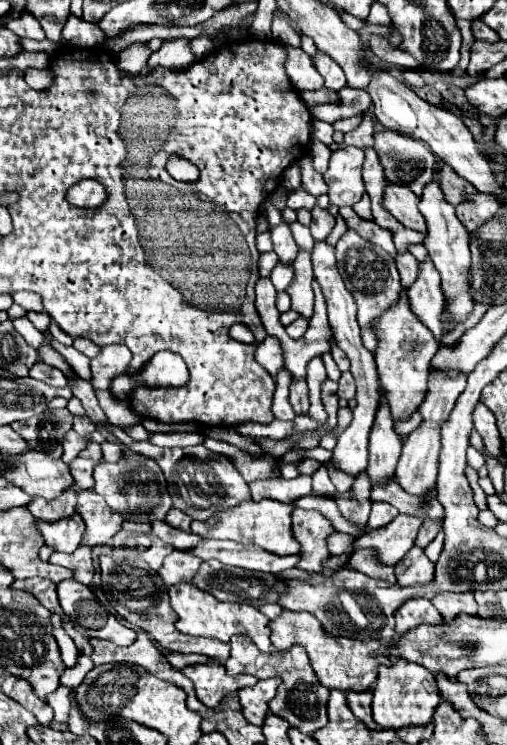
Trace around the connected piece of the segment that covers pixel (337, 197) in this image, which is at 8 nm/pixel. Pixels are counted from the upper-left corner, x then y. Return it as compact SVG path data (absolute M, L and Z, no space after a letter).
M347 146L331 154L329 170L325 172L325 182L329 186L329 200L335 206L353 206L365 194L365 184L361 178L363 150Z

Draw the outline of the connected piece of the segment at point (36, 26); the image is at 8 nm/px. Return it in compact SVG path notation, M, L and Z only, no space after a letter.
M23 14L15 20L11 20L7 24L7 28L11 32L15 32L19 38L33 38L33 40L43 40L45 32L41 28L41 24L37 22L37 18L33 14Z

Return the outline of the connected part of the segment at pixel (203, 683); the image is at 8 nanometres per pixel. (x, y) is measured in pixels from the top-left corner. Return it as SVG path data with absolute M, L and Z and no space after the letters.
M207 662L207 664L193 664L181 670L197 690L197 698L209 706L215 708L227 694L233 694L245 686L255 686L257 678L253 676L229 676L225 672L225 666L219 662Z

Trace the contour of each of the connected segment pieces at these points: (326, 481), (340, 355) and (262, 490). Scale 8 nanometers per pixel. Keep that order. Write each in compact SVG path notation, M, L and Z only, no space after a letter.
M323 466L321 470L317 470L315 474L315 484L313 484L313 494L317 496L325 496L325 498L331 498L331 494L337 494L329 474L327 474L327 468Z
M332 343L331 345L331 355L342 372L349 370L349 360L347 359L345 353L336 345L336 343Z
M297 476L293 480L277 478L277 480L257 480L249 484L253 500L279 500L285 504L293 504L297 498L311 494L311 476Z

